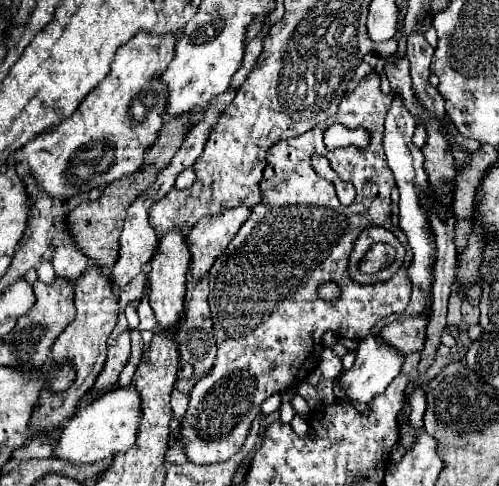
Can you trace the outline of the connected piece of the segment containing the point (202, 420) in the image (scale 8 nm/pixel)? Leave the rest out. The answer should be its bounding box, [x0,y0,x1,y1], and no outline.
[182,71,412,463]

